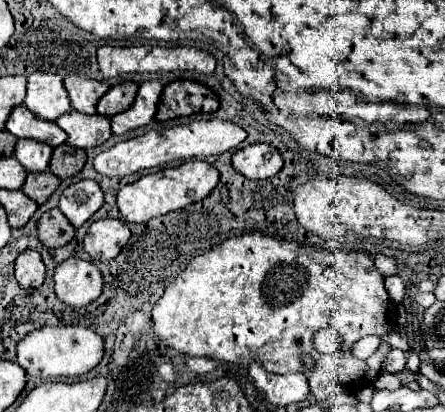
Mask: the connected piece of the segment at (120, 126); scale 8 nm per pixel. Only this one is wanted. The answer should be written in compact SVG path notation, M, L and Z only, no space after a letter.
M160 80L144 82L136 94L134 104L128 110L124 110L122 114L112 116L112 132L124 134L128 130L134 130L134 128L148 124L156 114L162 88L164 88L164 84Z

